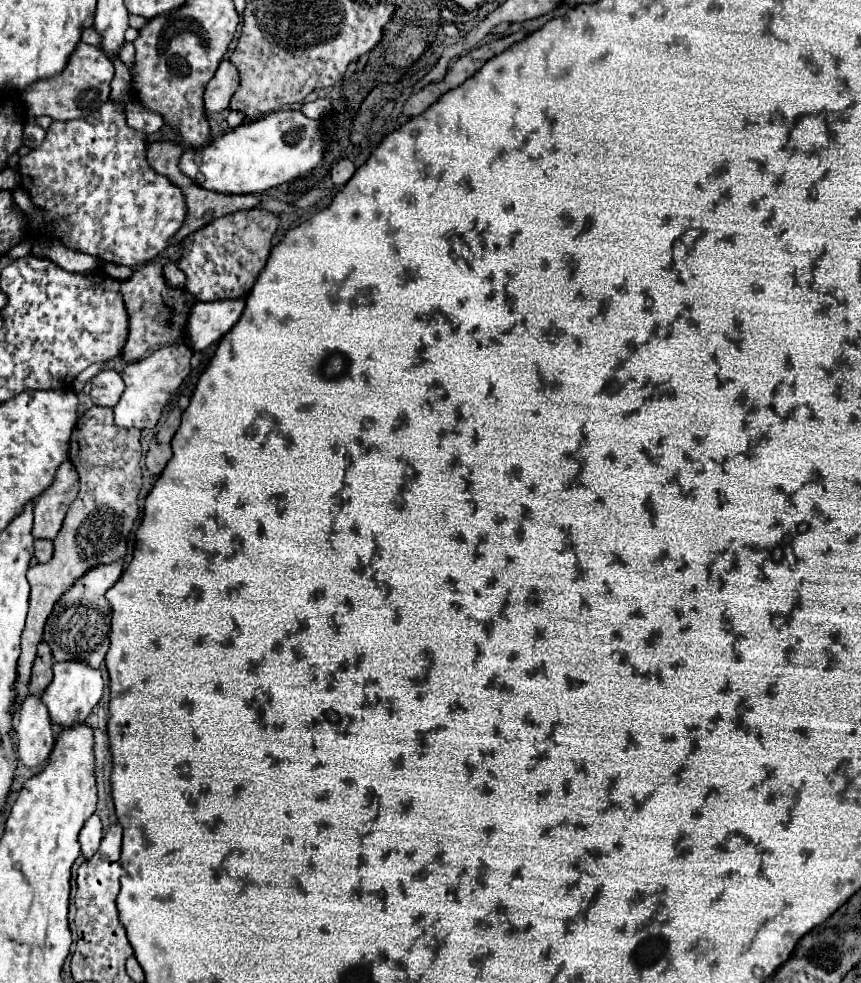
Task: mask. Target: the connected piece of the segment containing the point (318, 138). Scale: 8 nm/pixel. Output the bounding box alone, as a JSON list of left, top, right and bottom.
[180,110,324,194]

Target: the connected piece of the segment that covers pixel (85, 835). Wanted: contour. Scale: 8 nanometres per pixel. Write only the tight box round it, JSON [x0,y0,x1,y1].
[78,814,102,860]

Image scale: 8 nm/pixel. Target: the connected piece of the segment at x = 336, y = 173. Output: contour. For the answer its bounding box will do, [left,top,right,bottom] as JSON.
[332,158,356,186]

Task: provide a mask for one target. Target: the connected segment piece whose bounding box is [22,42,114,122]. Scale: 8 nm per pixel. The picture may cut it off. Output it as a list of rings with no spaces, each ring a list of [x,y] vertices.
[[[80,42],[76,46],[76,50],[72,52],[64,72],[50,80],[40,80],[40,82],[32,84],[32,88],[28,88],[22,94],[22,104],[28,112],[28,116],[32,116],[32,118],[50,116],[52,120],[62,120],[62,122],[74,120],[74,118],[84,118],[108,102],[112,76],[114,76],[114,64],[104,56],[104,52],[96,46]]]

